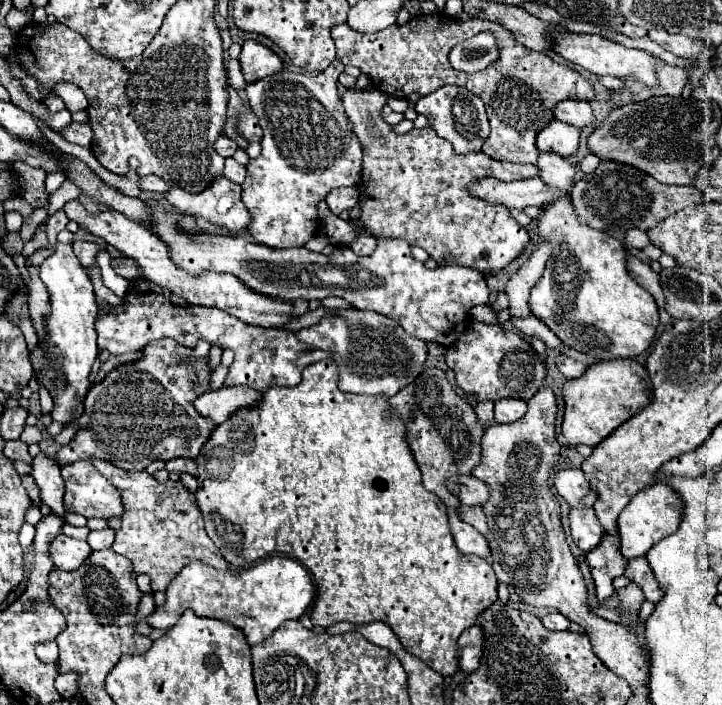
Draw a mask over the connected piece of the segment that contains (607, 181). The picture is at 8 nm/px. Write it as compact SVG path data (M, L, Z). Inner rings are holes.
M602 160L600 166L592 172L582 176L572 188L572 206L578 216L580 224L586 224L594 230L650 230L658 226L664 218L670 214L702 202L704 194L702 190L696 190L696 186L668 186L660 184L652 176L636 170L634 166L622 164L622 162L612 162L612 160Z

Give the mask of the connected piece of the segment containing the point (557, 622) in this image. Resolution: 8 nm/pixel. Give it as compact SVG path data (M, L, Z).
M548 612L540 616L540 622L548 628L548 630L568 630L570 628L570 620L564 618L564 614L560 612Z

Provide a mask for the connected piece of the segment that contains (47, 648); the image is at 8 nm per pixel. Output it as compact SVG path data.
M56 642L38 644L38 646L36 646L36 656L38 656L42 662L54 662L54 660L58 660L58 646L56 646Z

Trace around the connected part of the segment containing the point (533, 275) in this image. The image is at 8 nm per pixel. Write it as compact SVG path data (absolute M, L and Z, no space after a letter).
M540 242L536 252L532 252L532 256L528 256L528 262L524 262L508 280L506 284L506 296L508 296L508 312L510 318L524 318L530 316L530 308L528 308L528 298L530 298L530 290L532 286L540 280L546 260L550 258L552 252L552 244L550 242Z

